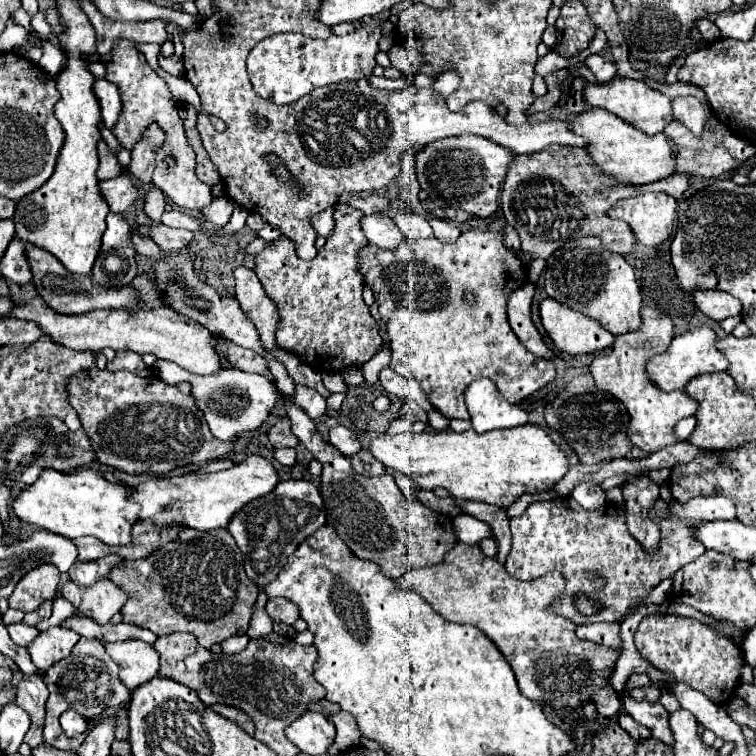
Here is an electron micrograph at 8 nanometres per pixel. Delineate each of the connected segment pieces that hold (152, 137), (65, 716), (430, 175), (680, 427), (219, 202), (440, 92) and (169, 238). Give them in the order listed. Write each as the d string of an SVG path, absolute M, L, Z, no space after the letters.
M149 124L143 132L143 138L135 144L131 150L131 164L129 172L141 182L147 184L153 178L153 170L157 166L157 150L163 148L165 132L159 128L159 124Z
M67 710L61 714L61 728L63 728L65 736L75 738L87 730L87 720L83 716L79 716L77 712Z
M453 136L437 140L417 152L417 180L421 188L439 208L459 208L477 218L487 218L497 210L501 184L507 176L507 168L513 162L509 148L501 148L491 140L479 136Z
M695 416L685 418L677 423L675 426L675 433L680 439L680 441L685 441L693 432L696 426Z
M223 194L223 196L215 198L211 208L207 208L207 212L203 212L203 214L205 214L205 218L209 222L213 222L213 226L225 226L229 222L229 218L231 218L233 208L235 208L235 204L231 202L231 198Z
M443 72L443 74L439 74L439 76L433 80L431 88L433 88L435 96L447 100L447 96L449 96L451 92L455 92L455 90L459 88L459 84L461 84L461 78L457 76L457 72Z
M159 224L153 228L151 238L161 246L161 250L165 254L171 254L171 252L185 248L193 240L193 234L187 230L177 230L177 228L169 228L169 226Z

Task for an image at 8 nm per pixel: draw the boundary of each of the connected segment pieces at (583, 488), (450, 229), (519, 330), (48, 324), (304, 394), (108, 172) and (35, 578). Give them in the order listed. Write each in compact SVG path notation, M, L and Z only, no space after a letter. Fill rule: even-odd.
M579 484L579 486L571 492L571 496L573 496L583 508L587 508L587 510L599 508L599 506L605 504L605 492L603 492L601 486L597 486L597 484Z
M431 220L431 228L435 232L435 238L441 242L455 242L461 234L461 230L451 220Z
M525 284L523 288L517 288L515 292L511 292L507 302L507 318L515 336L531 354L535 354L537 358L551 358L553 356L551 348L545 344L543 336L537 332L531 320L533 294L535 294L533 284Z
M37 296L23 306L15 306L11 316L37 322L41 330L53 336L57 344L63 344L73 350L99 352L103 348L113 348L113 350L133 350L137 354L155 354L159 360L175 362L193 374L215 374L225 366L221 360L221 354L217 352L213 334L205 326L175 312L169 306L155 308L155 310L133 310L133 312L99 310L99 312L89 312L79 316L67 316L67 314L55 312L45 304L43 298Z
M297 386L293 398L295 398L295 402L297 402L303 410L307 410L307 414L309 414L313 420L319 418L319 416L327 410L325 398L323 398L319 392L315 392L315 390L307 388L307 386Z
M101 140L99 142L99 160L101 160L101 164L99 164L99 178L101 180L109 180L109 178L115 178L115 176L119 176L125 168L119 164L119 160L117 160L117 156L107 148L107 144Z
M39 564L31 572L27 572L15 586L9 596L9 608L31 612L39 608L45 600L55 600L59 586L59 568L53 564Z

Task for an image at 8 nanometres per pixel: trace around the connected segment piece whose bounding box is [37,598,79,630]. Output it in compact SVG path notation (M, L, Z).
M57 598L55 604L53 604L53 614L51 614L51 618L39 622L37 628L39 628L39 630L47 630L47 628L51 628L51 626L61 626L67 618L77 616L77 614L79 614L79 610L77 610L69 600Z

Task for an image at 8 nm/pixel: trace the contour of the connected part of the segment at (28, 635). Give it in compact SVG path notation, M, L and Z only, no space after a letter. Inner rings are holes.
M25 622L11 624L11 626L7 626L7 630L9 630L11 640L13 640L15 644L19 644L19 646L29 646L29 644L39 636L39 630L37 630L35 626L25 624Z

